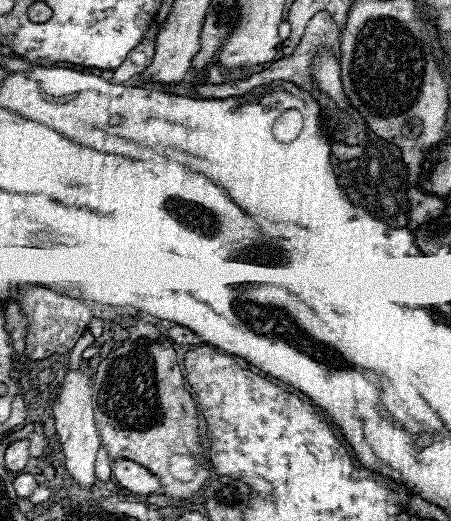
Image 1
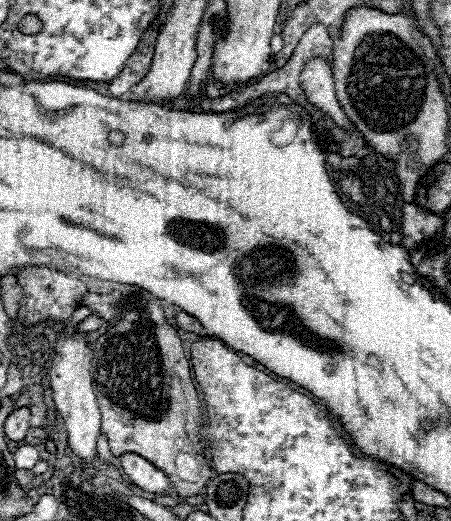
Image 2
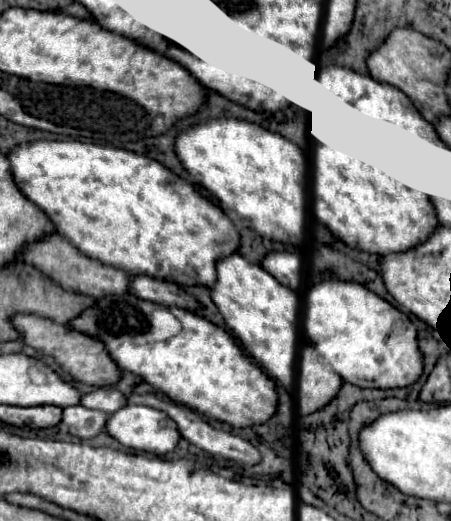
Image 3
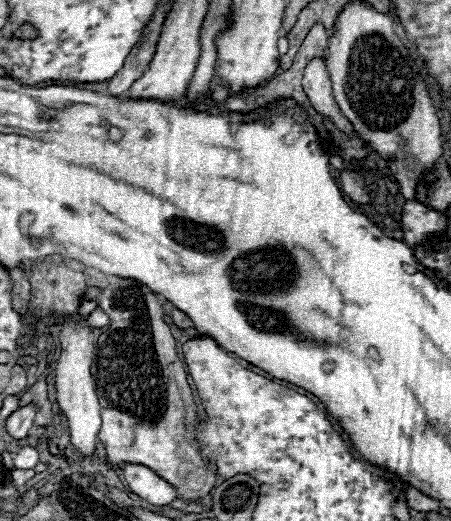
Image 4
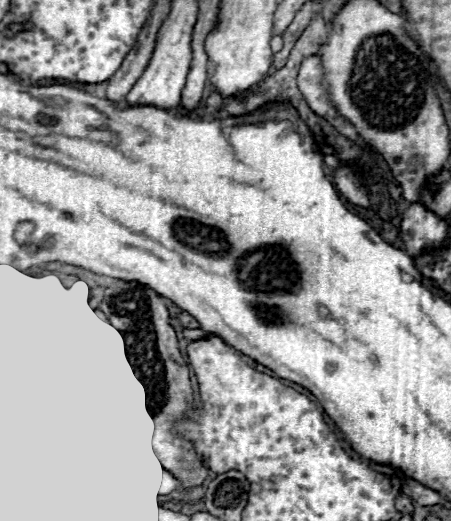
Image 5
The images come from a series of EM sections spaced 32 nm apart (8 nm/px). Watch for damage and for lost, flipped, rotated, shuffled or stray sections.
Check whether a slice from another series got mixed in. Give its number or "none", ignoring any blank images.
3

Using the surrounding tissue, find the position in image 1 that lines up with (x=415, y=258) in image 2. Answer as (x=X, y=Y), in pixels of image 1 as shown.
(x=422, y=241)

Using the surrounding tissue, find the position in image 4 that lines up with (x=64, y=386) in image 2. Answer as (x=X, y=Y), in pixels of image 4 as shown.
(x=67, y=387)

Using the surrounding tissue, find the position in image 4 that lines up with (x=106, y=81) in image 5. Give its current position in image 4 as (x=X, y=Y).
(x=106, y=80)

